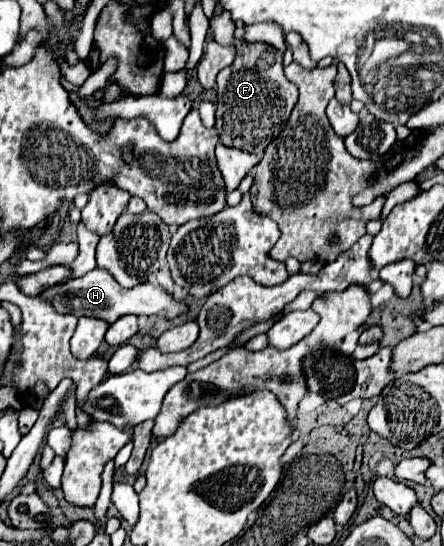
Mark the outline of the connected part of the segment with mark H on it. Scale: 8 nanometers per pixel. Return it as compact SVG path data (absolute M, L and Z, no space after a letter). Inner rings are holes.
M101 268L91 270L83 278L69 280L67 284L57 284L57 286L45 290L45 294L41 294L41 298L51 298L51 302L55 304L57 310L63 310L67 314L73 312L73 316L77 316L77 318L91 316L91 318L101 318L109 324L113 324L117 318L121 318L125 314L135 314L135 316L159 316L161 314L163 318L173 320L189 310L187 302L177 300L173 294L163 290L159 284L141 282L133 288L123 288L115 282L115 278L107 270L101 270Z

